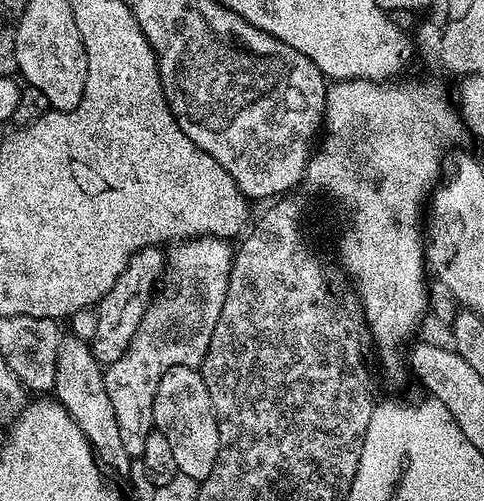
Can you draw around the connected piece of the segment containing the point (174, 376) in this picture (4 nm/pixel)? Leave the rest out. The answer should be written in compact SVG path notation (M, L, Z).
M193 366L168 368L168 372L160 376L160 388L156 388L152 412L154 429L164 432L164 436L168 436L168 444L172 444L178 473L199 480L206 478L208 472L212 472L212 464L216 464L220 432L216 424L214 405L202 379L201 369Z

